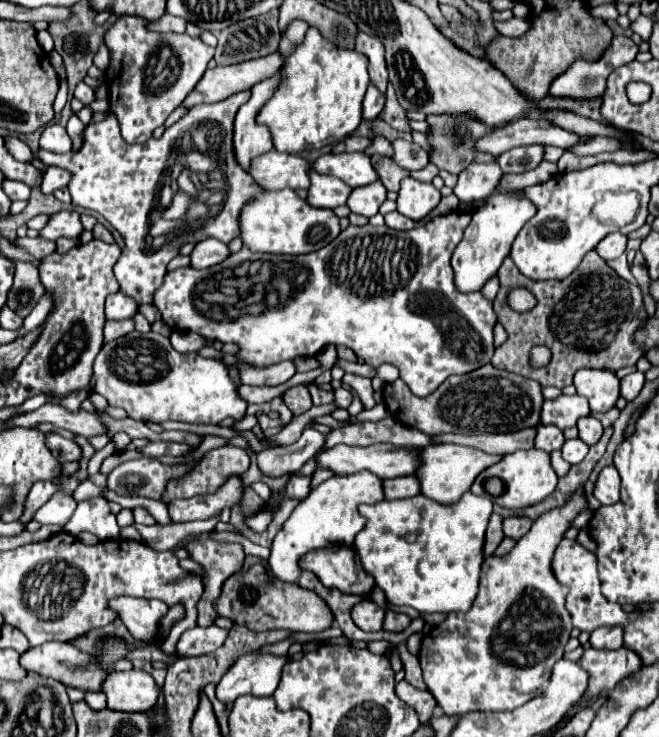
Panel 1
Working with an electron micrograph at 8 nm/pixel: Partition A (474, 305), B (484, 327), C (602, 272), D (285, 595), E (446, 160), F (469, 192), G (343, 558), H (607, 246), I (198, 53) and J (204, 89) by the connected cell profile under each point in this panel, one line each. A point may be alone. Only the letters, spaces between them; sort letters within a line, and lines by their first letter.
A B
C
D
E
F
G
H
I
J

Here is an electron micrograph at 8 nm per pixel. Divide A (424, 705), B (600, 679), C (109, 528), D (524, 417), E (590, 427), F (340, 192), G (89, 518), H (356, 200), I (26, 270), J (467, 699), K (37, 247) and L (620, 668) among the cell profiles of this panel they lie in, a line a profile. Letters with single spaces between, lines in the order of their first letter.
A
B L
C G
D
E
F
H
I
J
K

